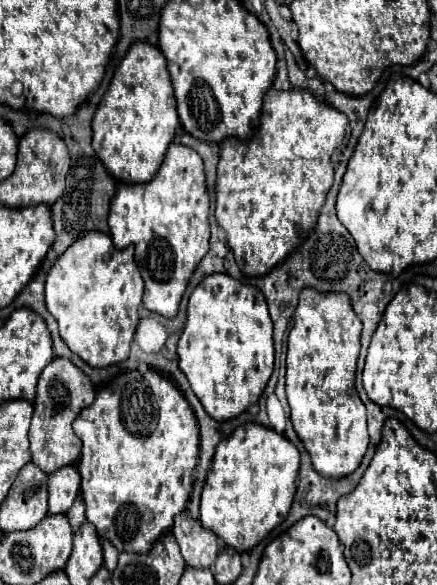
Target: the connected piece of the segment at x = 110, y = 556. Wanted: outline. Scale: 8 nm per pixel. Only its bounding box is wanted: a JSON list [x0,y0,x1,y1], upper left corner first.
[103,540,119,568]

